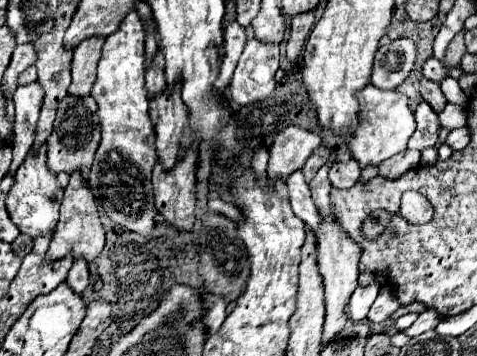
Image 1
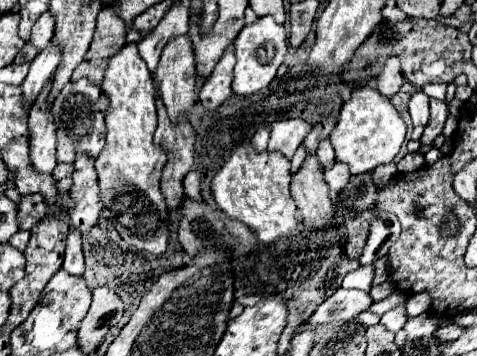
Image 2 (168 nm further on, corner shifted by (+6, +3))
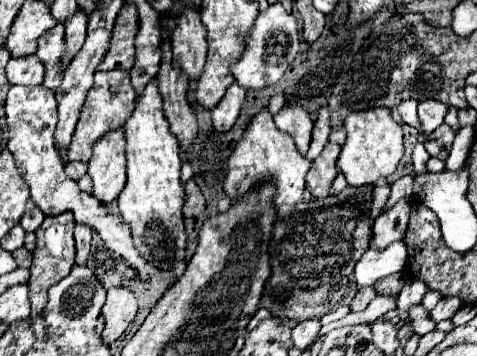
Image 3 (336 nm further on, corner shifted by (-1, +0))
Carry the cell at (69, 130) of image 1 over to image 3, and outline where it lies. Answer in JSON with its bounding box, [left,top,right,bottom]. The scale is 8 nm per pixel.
[67,71,135,163]

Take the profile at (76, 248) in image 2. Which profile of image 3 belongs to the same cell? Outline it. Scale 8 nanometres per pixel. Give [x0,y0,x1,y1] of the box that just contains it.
[75,225,91,265]

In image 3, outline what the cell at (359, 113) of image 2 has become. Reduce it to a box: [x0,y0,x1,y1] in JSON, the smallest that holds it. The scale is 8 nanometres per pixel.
[337,107,403,185]

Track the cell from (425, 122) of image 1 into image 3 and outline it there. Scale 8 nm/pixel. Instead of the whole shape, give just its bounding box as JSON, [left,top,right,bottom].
[417,99,447,135]

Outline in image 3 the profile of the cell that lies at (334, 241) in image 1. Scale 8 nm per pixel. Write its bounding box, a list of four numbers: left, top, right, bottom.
[307,143,341,199]

